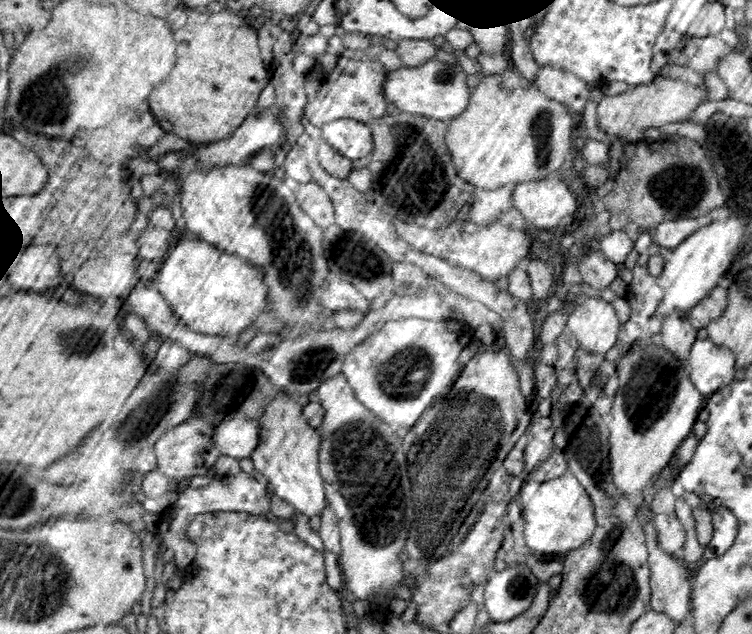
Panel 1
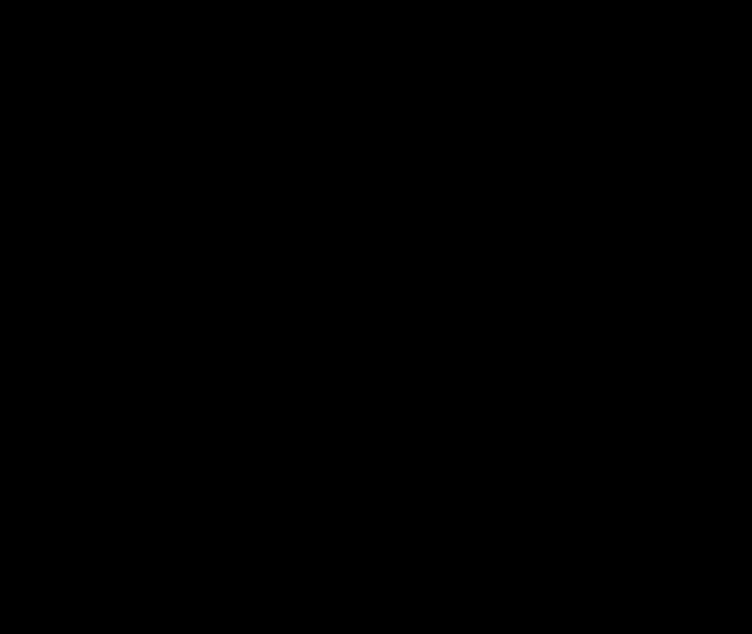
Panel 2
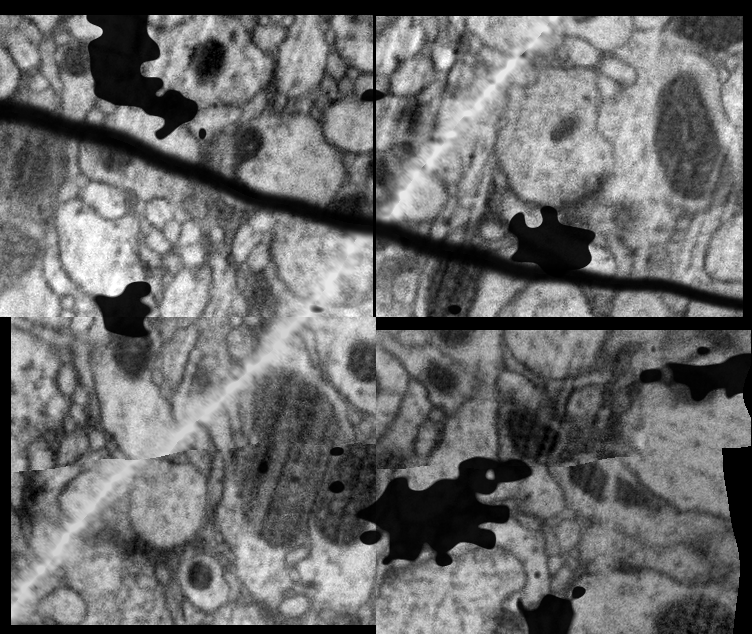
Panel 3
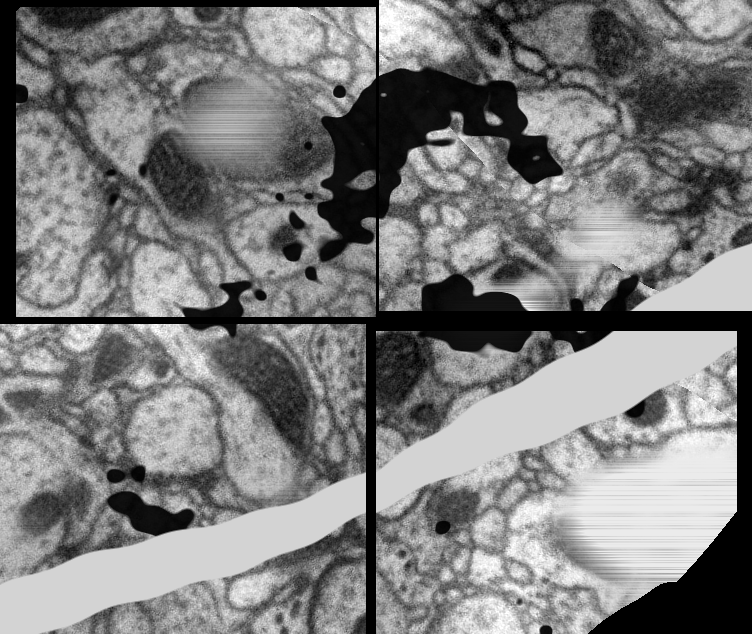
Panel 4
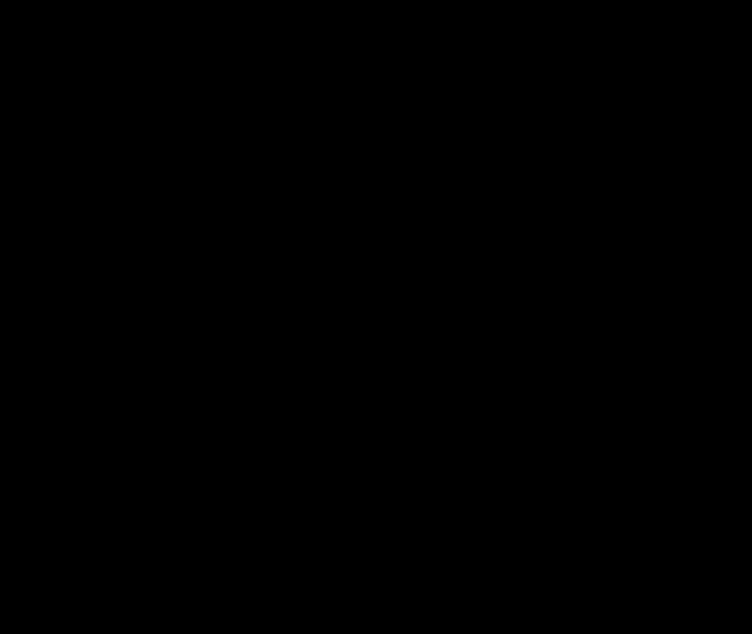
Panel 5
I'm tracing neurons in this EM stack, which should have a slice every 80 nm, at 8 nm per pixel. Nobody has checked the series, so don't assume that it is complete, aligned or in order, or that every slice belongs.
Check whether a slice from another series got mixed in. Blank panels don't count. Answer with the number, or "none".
none

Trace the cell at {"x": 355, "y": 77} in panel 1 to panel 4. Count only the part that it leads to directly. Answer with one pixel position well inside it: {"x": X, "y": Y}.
{"x": 411, "y": 527}

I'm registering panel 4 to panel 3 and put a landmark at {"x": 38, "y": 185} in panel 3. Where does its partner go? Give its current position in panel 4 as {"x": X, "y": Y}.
{"x": 654, "y": 110}

